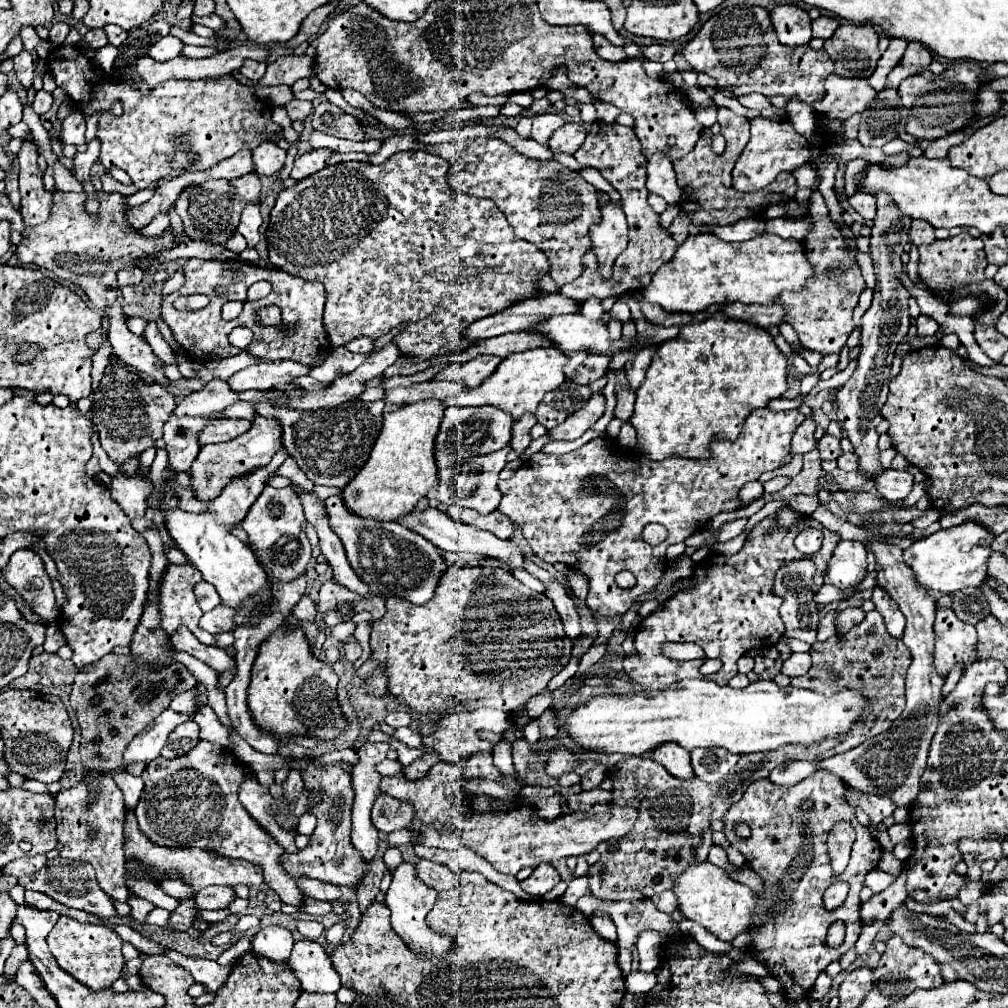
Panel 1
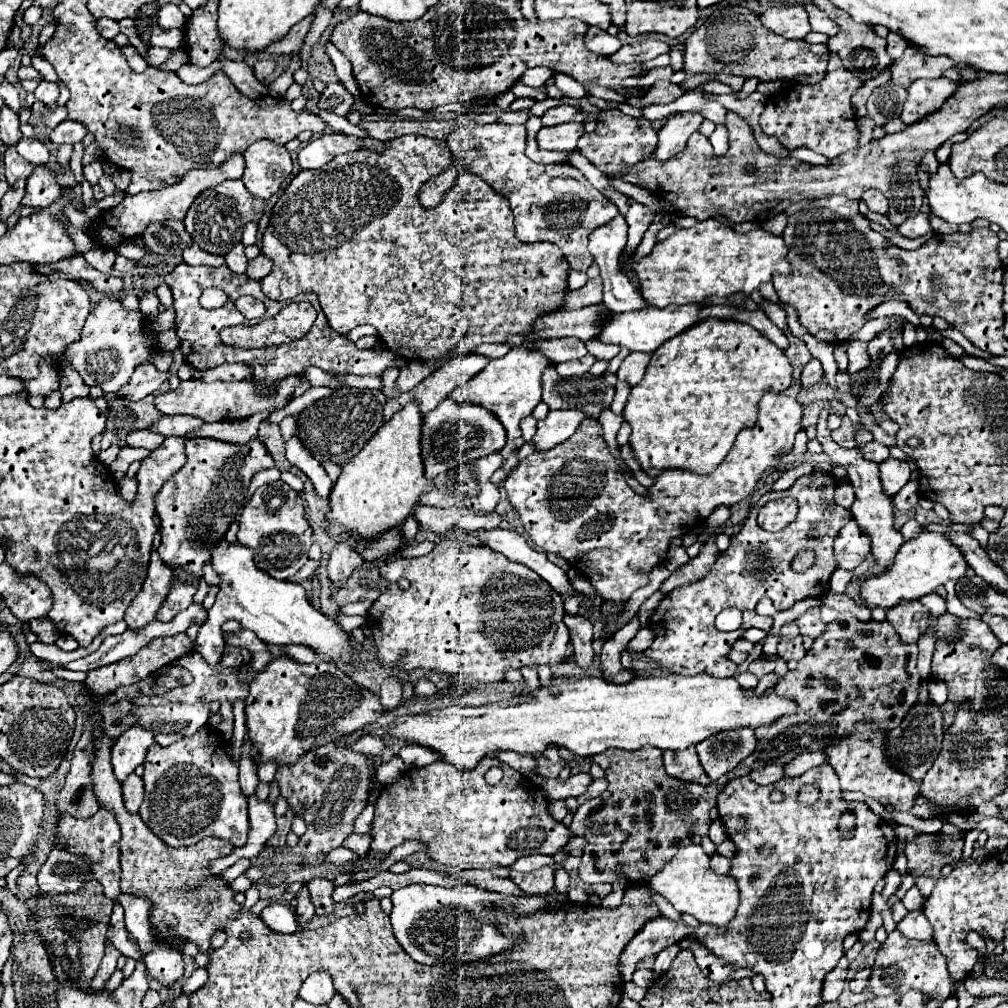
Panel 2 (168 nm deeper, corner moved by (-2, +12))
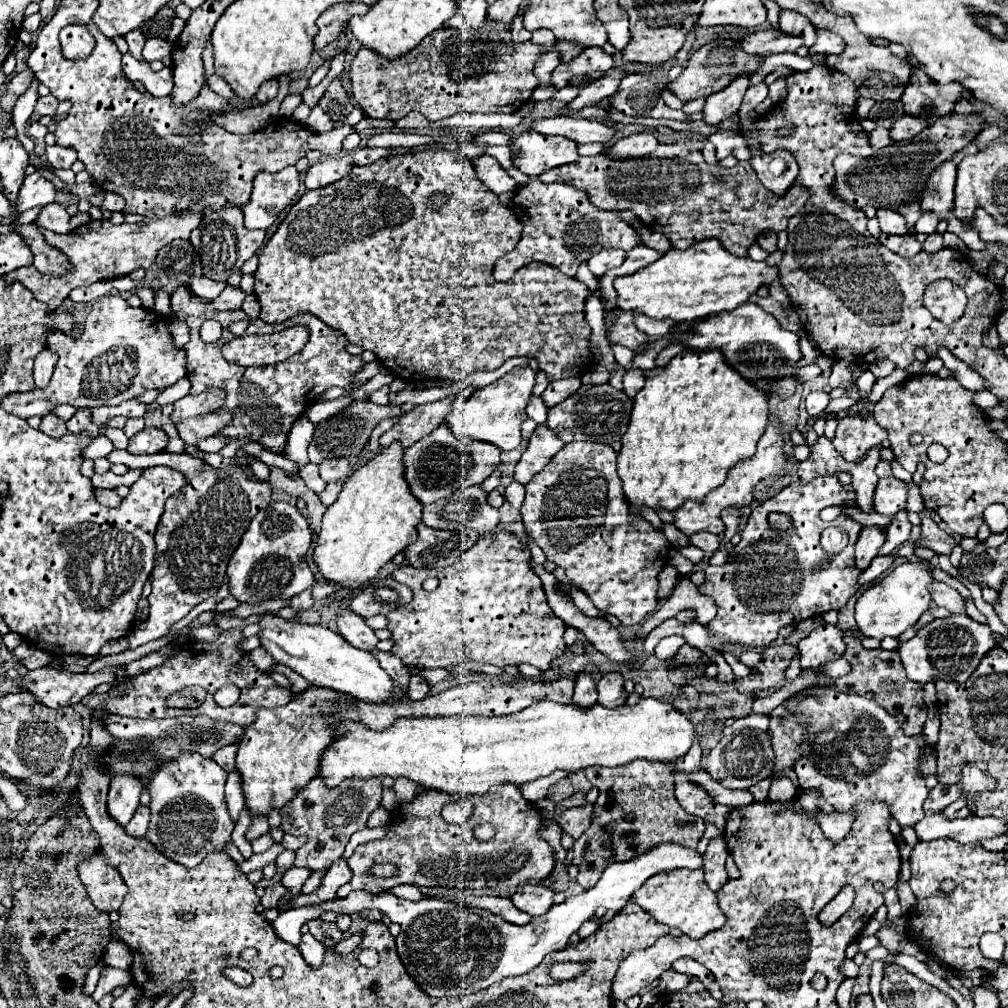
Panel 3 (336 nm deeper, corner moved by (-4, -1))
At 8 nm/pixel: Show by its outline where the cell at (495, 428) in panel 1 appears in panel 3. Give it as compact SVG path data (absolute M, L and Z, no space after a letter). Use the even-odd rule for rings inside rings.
M441 423L433 433L429 433L427 437L419 439L415 445L405 449L407 483L411 487L411 493L415 493L415 497L423 501L423 505L449 497L451 493L463 487L483 483L499 465L501 465L499 447L485 441L457 439L445 423Z

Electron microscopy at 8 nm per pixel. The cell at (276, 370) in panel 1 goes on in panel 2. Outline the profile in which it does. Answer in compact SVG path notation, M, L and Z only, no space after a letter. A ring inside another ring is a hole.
M221 364L211 370L207 370L199 380L203 382L235 382L235 380L249 380L251 378L251 368L247 364Z

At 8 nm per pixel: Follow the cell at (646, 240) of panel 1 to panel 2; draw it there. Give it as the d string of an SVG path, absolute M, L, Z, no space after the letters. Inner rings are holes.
M605 110L599 114L599 122L595 132L583 134L583 138L577 144L577 150L591 160L603 174L615 174L625 170L627 166L635 166L649 158L657 148L657 132L653 130L651 122L645 118L631 118L623 114L621 110Z

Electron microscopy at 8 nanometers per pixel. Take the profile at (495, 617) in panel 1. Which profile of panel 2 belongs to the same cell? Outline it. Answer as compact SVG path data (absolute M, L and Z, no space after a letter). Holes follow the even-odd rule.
M439 540L435 548L421 558L393 558L379 566L391 586L381 594L369 612L369 624L375 638L377 662L405 672L423 668L443 674L465 674L481 684L493 684L503 678L507 666L553 666L565 658L569 630L563 622L563 598L533 570L509 562L489 546L471 546L459 540ZM397 580L409 580L409 590L401 590Z

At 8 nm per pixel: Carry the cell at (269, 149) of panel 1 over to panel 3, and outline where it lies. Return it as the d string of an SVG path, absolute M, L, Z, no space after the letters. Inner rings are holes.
M291 165L277 173L259 171L253 181L253 193L243 207L249 229L269 229L279 213L293 201L299 191L299 171Z

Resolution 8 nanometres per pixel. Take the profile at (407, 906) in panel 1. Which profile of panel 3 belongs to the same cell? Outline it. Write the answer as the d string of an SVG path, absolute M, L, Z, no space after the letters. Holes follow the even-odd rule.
M661 843L643 857L625 861L625 863L611 863L599 883L589 891L569 897L563 903L551 905L545 915L533 917L527 925L511 925L499 915L491 911L481 911L467 907L463 903L423 897L421 901L407 901L383 891L379 895L371 895L365 891L353 891L347 899L333 899L323 905L305 905L299 909L283 911L271 925L275 933L291 945L297 945L301 939L301 927L311 917L319 917L321 911L335 911L335 913L357 913L363 909L379 909L391 921L399 923L401 932L395 938L397 953L407 969L407 973L417 981L417 985L433 997L457 997L469 995L481 989L487 989L495 981L505 977L525 975L535 969L545 955L551 951L559 951L567 947L571 933L579 929L579 925L595 915L597 907L605 907L609 911L621 911L631 895L655 873L681 869L681 867L701 867L703 859L697 851L685 849L675 843Z

